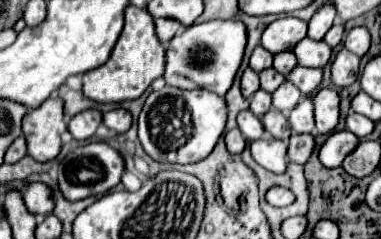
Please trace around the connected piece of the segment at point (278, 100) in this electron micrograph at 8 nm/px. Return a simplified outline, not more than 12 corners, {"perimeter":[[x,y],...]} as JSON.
{"perimeter":[[292,83],[272,93],[272,107],[288,113],[298,105],[300,93]]}

